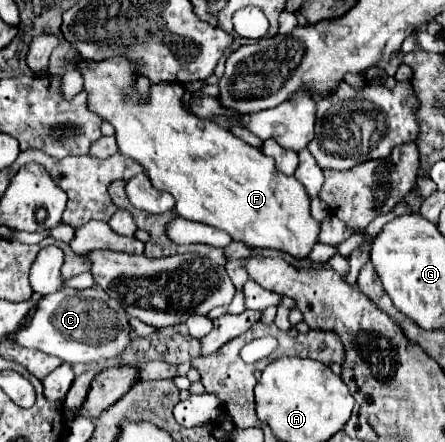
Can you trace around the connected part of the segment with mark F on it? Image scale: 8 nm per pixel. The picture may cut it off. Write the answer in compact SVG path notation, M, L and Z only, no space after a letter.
M106 58L106 60L102 60L102 62L94 62L94 60L90 60L90 62L76 62L76 68L80 70L80 74L82 74L82 78L84 78L84 90L86 90L86 94L88 94L88 110L92 110L92 112L98 114L102 120L106 120L106 122L110 122L110 124L114 126L114 130L116 130L114 136L116 136L120 154L124 154L124 156L132 158L134 162L138 162L138 164L144 168L146 176L150 178L150 182L154 184L156 190L168 192L168 194L172 194L172 196L176 198L176 212L178 212L182 218L186 218L186 220L196 220L196 222L214 226L214 228L218 228L218 230L224 230L224 232L228 232L228 234L232 236L232 240L244 242L244 244L254 246L254 248L278 248L278 250L288 252L288 254L292 254L292 256L296 256L296 258L306 258L306 256L308 256L308 252L312 250L312 246L318 242L318 228L320 228L320 222L316 222L316 220L310 216L310 198L308 198L304 186L302 186L294 176L286 176L286 174L282 174L280 170L276 170L274 158L264 156L258 148L254 148L254 146L250 146L248 142L244 142L242 138L234 136L230 130L226 130L226 128L222 128L222 126L218 126L218 124L214 124L214 122L210 122L210 120L204 120L204 118L194 116L194 114L184 106L184 102L182 102L184 86L180 86L180 84L168 84L168 82L150 84L148 96L142 98L142 96L138 94L138 90L136 90L136 80L138 80L140 72L138 72L138 68L134 66L134 62L130 62L130 60L126 60L126 58Z

